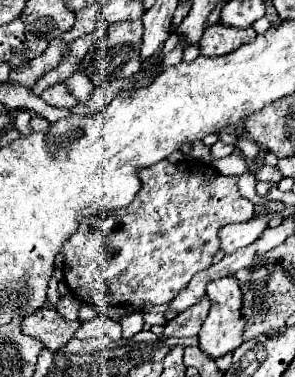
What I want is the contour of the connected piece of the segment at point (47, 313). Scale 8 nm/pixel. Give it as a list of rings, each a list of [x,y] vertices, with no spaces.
[[[40,308],[36,314],[22,320],[22,332],[40,340],[50,352],[64,348],[78,326],[78,320],[64,320],[54,308]]]

